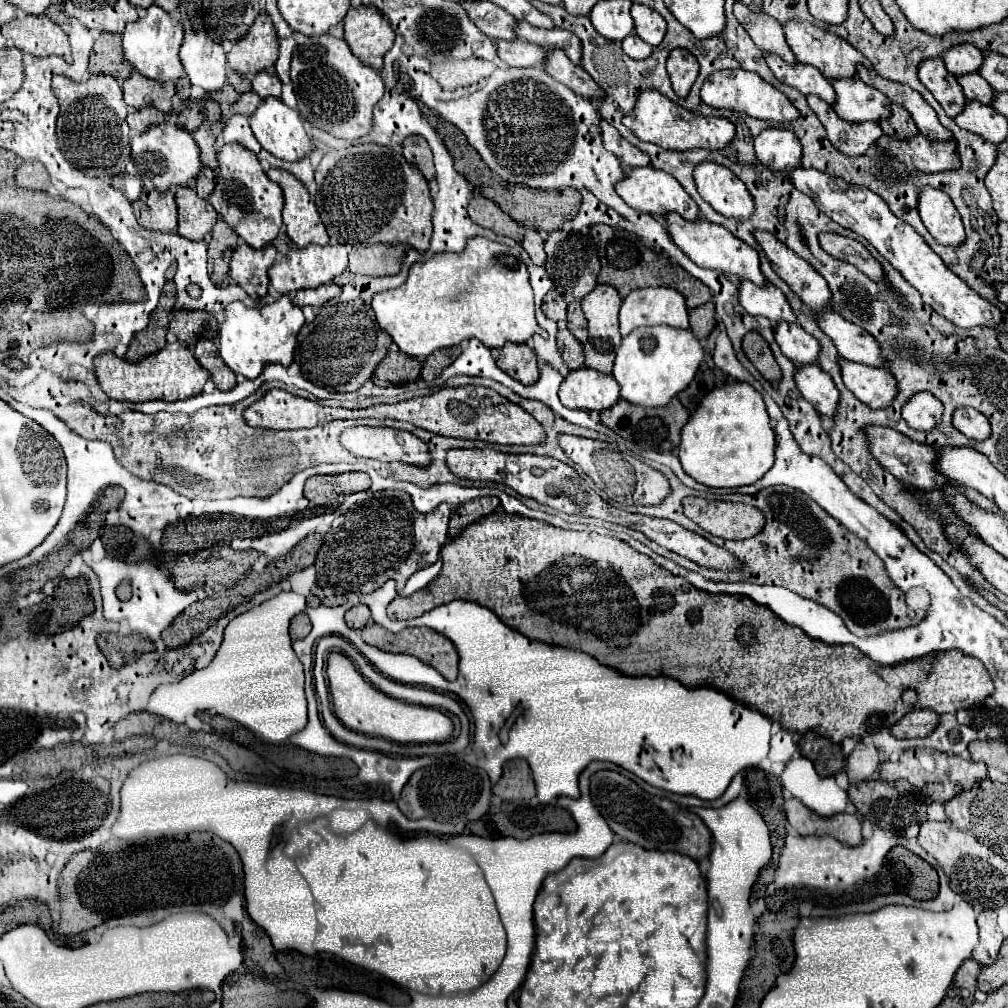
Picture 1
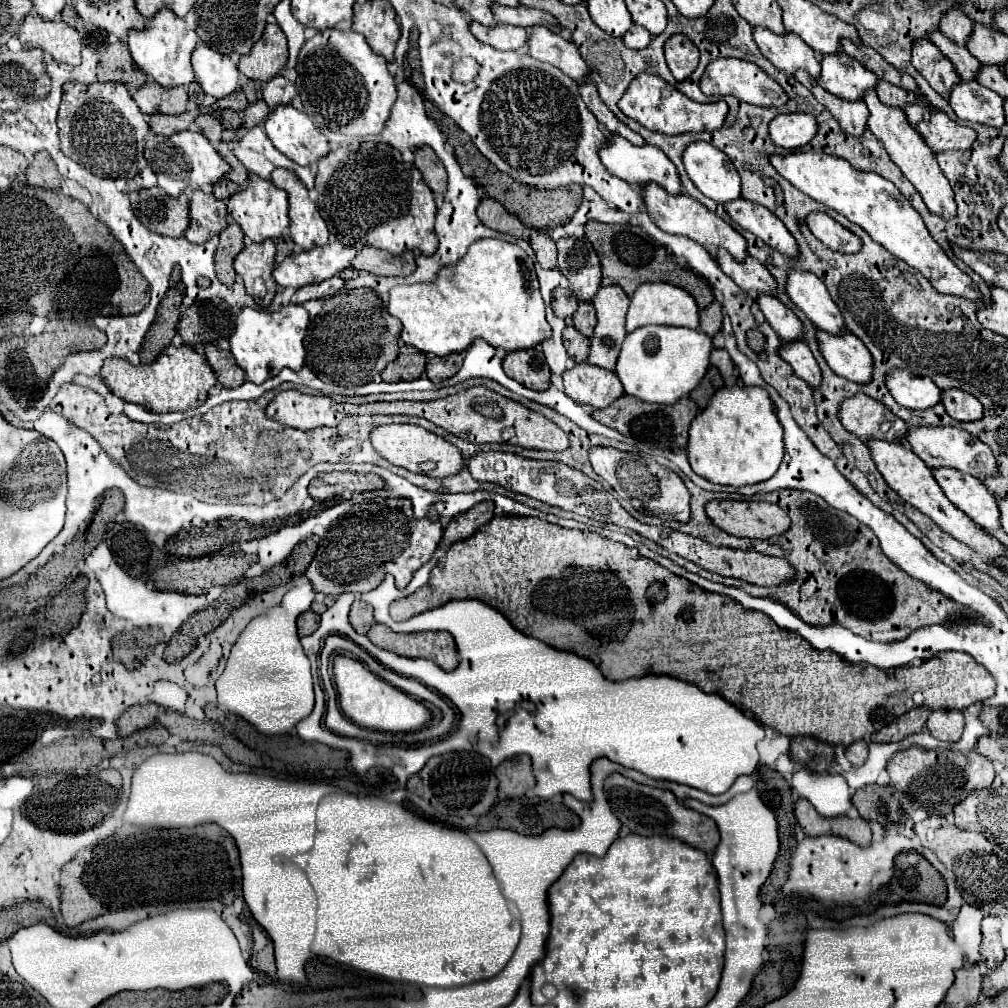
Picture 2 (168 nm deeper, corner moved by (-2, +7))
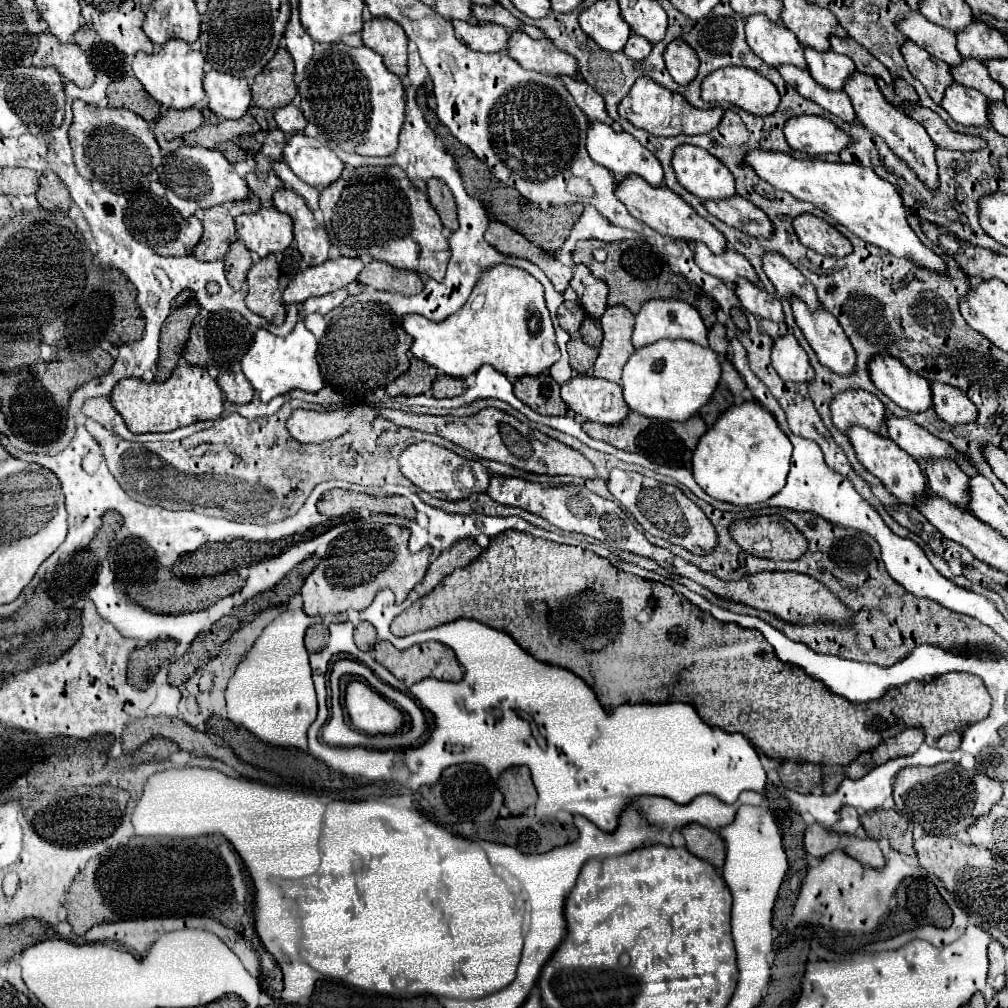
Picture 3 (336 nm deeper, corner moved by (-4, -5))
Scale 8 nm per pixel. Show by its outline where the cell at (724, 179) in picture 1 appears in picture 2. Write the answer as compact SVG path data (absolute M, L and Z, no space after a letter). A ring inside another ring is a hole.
M694 142L684 150L684 168L696 188L720 204L728 204L742 196L740 176L734 164L708 142Z

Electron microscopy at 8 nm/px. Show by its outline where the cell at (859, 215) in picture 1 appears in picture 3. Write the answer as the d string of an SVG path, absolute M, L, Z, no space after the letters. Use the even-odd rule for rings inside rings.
M750 150L746 152L744 162L774 188L790 192L794 198L818 206L864 242L876 244L894 256L904 256L920 266L926 266L928 270L944 272L944 260L926 248L910 228L898 190L890 182L882 180L872 168L864 168L860 164L834 164L824 160L794 158L774 150Z

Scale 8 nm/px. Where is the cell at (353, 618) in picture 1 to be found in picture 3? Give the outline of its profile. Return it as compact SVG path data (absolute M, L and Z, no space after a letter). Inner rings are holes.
M360 622L360 624L356 626L356 630L354 630L354 642L356 642L356 646L358 646L360 650L372 652L376 640L378 640L378 636L376 636L376 628L372 628L372 624Z

